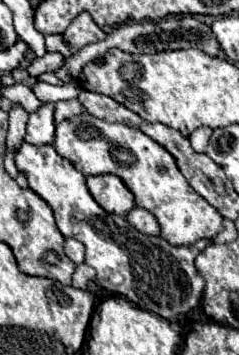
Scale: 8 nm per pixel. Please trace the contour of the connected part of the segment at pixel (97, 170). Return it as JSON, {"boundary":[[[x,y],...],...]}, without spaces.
{"boundary":[[[89,113],[65,119],[55,125],[55,151],[73,163],[83,175],[117,175],[135,197],[135,205],[155,215],[161,237],[171,245],[191,245],[203,237],[215,237],[223,227],[223,217],[209,205],[181,175],[175,157],[143,131],[101,121]]]}

